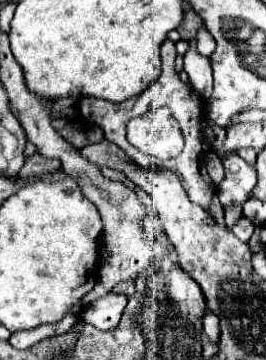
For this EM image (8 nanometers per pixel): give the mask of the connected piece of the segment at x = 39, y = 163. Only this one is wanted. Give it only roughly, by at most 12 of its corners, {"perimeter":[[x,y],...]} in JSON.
{"perimeter":[[39,152],[25,156],[19,178],[35,178],[57,172],[61,162]]}

